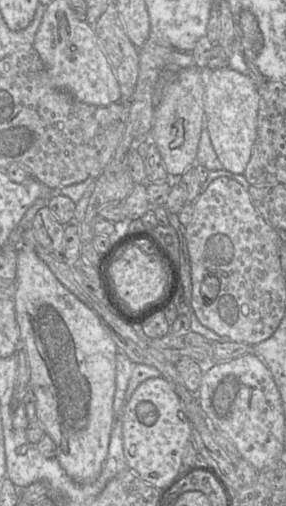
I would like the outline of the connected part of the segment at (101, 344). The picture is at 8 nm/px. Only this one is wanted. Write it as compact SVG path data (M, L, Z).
M18 247L16 321L30 366L37 420L56 444L60 466L79 484L97 480L114 423L118 347L99 316L71 293L32 248Z

